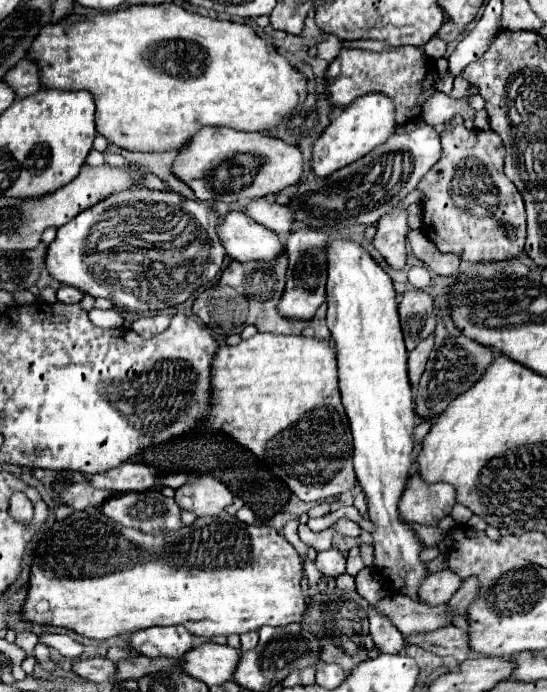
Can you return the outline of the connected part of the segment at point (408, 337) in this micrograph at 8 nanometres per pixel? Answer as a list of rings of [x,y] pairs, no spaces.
[[[422,290],[404,292],[400,296],[400,324],[404,332],[406,350],[414,350],[420,340],[434,332],[436,320],[432,314],[432,296]]]

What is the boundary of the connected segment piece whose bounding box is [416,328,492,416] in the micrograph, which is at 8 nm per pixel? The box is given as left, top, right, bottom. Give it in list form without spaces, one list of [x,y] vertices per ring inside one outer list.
[[[446,328],[436,330],[436,344],[434,350],[430,352],[426,370],[420,378],[418,392],[416,392],[416,412],[420,416],[438,416],[446,410],[448,402],[466,392],[478,376],[482,376],[486,364],[490,364],[492,354],[490,348],[466,338],[466,336],[450,336]]]

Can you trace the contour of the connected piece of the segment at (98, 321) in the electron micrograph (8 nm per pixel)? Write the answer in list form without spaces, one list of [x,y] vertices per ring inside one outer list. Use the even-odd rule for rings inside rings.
[[[92,308],[88,312],[88,316],[90,316],[90,322],[94,322],[100,328],[120,328],[124,324],[124,318],[120,316],[120,312],[116,308],[110,308],[110,310]]]

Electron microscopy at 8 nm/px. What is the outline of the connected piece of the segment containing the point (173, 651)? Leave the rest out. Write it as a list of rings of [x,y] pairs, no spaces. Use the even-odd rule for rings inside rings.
[[[182,626],[148,628],[130,636],[130,646],[148,658],[182,658],[192,650],[192,634]]]

